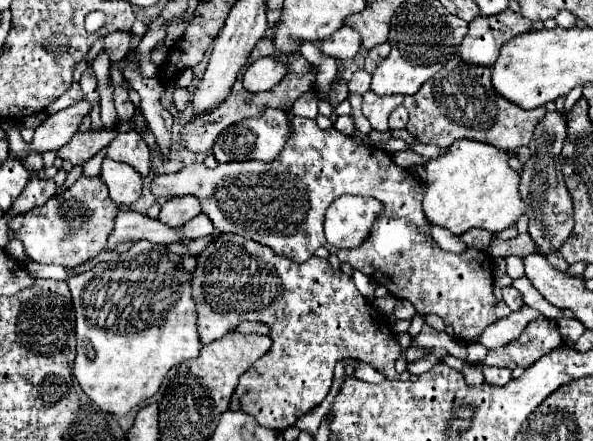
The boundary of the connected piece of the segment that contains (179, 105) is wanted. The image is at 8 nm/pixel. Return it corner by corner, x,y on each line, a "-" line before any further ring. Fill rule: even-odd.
175,87
175,91
173,91
173,105
175,105
175,109
177,109
179,113
183,113
185,107
187,107
187,103
189,103
189,93
187,93
187,89

